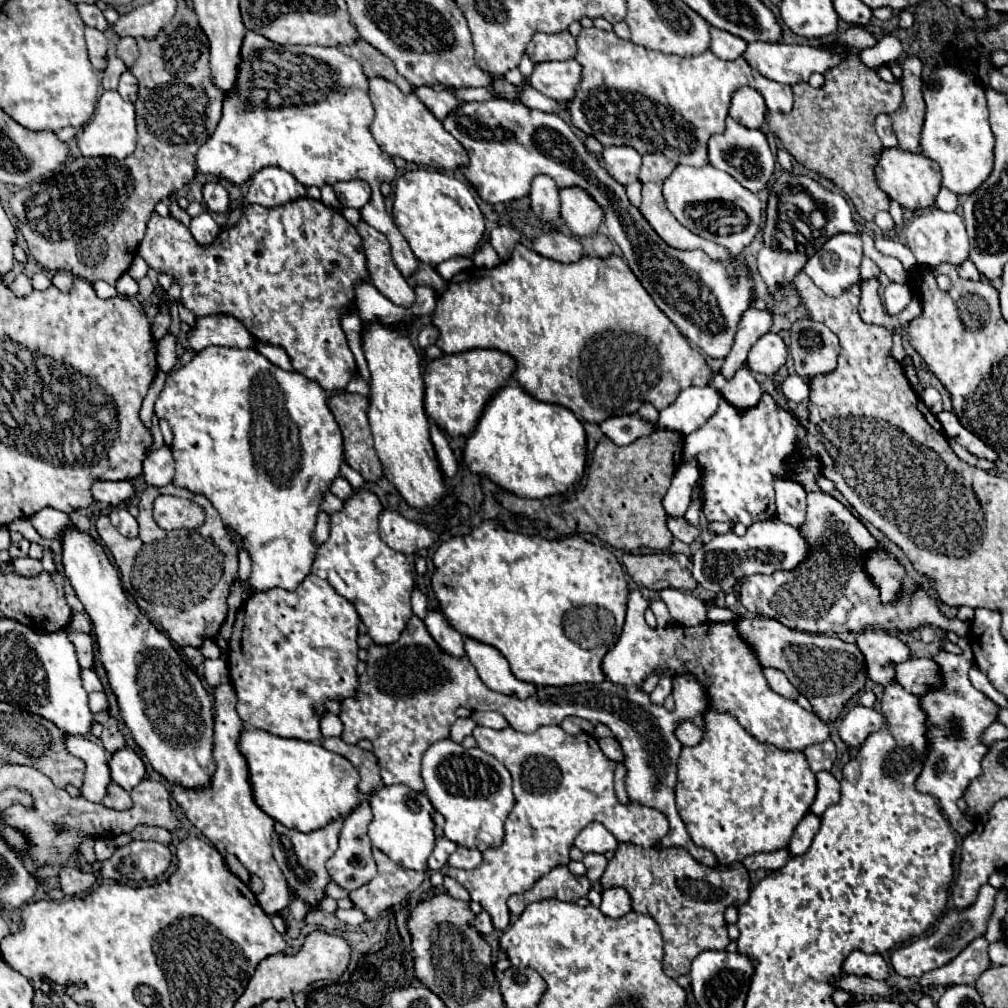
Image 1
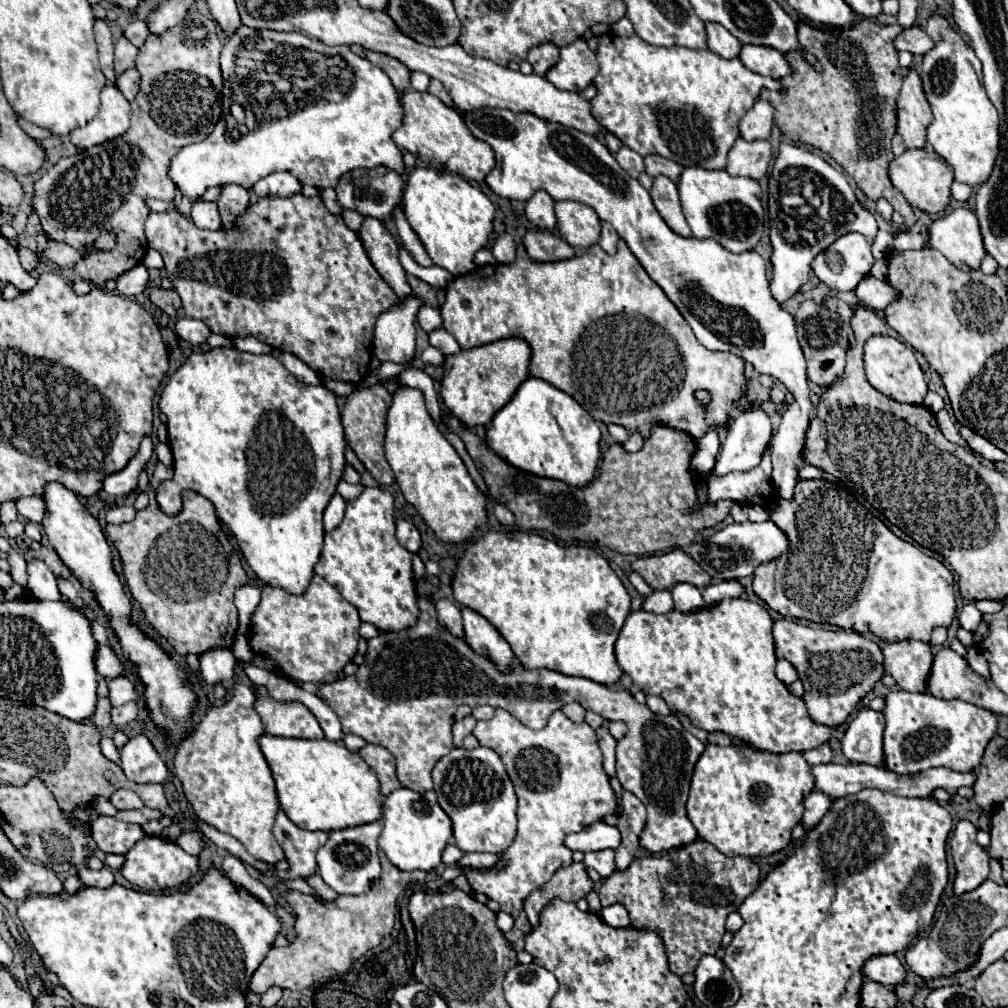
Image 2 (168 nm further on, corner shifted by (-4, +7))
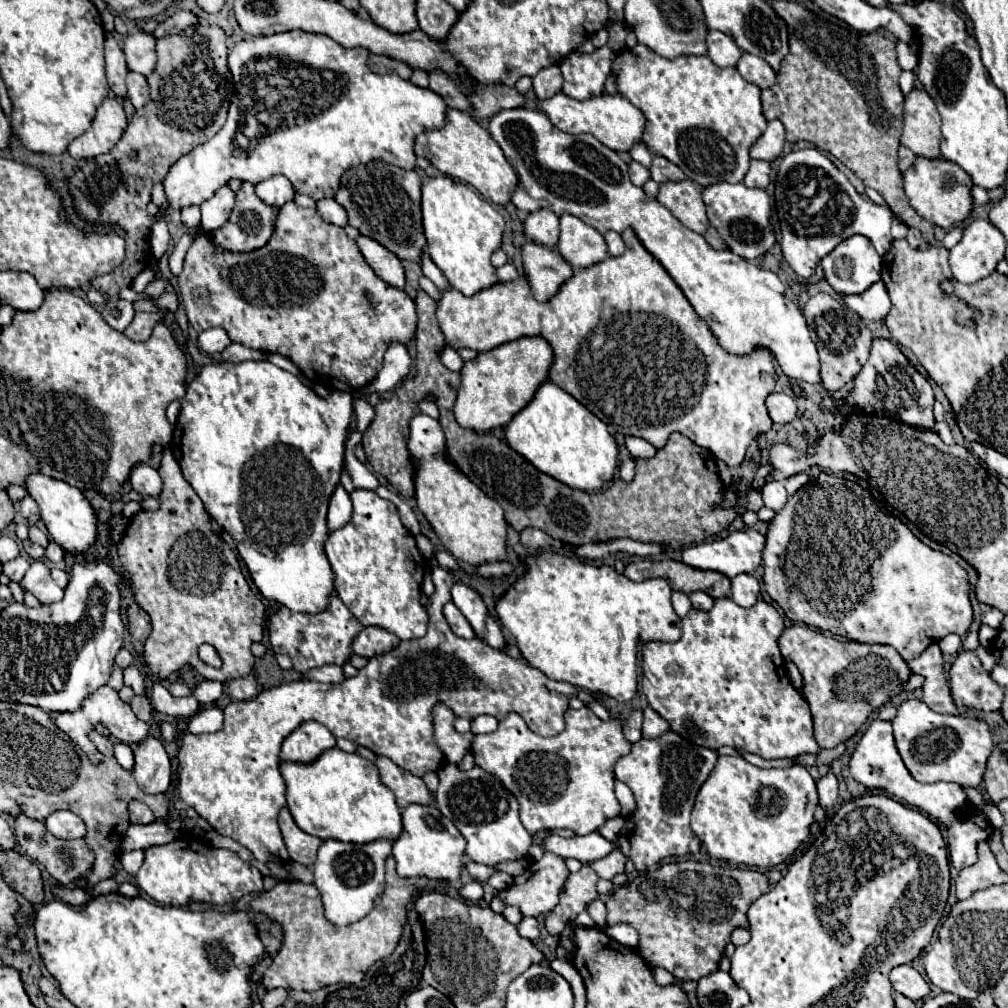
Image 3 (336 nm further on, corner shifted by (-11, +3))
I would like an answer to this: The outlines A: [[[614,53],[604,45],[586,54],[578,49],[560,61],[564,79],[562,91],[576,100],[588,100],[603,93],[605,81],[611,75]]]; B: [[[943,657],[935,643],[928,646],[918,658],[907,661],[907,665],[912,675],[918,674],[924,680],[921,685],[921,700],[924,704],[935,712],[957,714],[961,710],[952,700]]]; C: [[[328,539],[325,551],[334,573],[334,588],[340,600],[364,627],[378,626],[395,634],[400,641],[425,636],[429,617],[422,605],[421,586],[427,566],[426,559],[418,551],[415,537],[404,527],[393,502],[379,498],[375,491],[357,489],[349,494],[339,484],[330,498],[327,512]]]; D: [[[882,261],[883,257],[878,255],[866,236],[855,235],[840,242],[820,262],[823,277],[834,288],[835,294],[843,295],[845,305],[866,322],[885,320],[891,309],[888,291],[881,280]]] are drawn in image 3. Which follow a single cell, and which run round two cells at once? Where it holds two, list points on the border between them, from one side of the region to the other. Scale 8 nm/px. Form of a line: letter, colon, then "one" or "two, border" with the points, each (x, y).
A: one
B: one
C: two, border (350, 494), (349, 497), (352, 504), (351, 517), (344, 525), (329, 531)
D: two, border (880, 280), (874, 281), (859, 293), (843, 295)

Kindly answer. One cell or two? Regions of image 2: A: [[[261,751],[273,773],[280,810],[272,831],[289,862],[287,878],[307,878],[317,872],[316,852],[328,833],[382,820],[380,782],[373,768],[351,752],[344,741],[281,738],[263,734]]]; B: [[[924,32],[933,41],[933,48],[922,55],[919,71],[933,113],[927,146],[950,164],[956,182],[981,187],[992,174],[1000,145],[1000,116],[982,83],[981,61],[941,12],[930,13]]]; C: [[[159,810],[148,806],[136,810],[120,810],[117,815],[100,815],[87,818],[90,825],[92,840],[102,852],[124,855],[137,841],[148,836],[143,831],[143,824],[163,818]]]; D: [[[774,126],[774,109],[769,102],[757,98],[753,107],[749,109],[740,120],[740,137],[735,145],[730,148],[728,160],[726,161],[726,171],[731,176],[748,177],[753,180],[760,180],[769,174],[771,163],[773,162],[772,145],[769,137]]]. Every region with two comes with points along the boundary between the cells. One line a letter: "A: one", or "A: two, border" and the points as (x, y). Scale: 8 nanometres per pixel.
A: two, border (280, 809), (296, 825), (304, 829), (328, 832)
B: one
C: two, border (114, 817), (128, 821), (141, 825)
D: two, border (740, 137), (745, 140), (765, 139), (767, 141)

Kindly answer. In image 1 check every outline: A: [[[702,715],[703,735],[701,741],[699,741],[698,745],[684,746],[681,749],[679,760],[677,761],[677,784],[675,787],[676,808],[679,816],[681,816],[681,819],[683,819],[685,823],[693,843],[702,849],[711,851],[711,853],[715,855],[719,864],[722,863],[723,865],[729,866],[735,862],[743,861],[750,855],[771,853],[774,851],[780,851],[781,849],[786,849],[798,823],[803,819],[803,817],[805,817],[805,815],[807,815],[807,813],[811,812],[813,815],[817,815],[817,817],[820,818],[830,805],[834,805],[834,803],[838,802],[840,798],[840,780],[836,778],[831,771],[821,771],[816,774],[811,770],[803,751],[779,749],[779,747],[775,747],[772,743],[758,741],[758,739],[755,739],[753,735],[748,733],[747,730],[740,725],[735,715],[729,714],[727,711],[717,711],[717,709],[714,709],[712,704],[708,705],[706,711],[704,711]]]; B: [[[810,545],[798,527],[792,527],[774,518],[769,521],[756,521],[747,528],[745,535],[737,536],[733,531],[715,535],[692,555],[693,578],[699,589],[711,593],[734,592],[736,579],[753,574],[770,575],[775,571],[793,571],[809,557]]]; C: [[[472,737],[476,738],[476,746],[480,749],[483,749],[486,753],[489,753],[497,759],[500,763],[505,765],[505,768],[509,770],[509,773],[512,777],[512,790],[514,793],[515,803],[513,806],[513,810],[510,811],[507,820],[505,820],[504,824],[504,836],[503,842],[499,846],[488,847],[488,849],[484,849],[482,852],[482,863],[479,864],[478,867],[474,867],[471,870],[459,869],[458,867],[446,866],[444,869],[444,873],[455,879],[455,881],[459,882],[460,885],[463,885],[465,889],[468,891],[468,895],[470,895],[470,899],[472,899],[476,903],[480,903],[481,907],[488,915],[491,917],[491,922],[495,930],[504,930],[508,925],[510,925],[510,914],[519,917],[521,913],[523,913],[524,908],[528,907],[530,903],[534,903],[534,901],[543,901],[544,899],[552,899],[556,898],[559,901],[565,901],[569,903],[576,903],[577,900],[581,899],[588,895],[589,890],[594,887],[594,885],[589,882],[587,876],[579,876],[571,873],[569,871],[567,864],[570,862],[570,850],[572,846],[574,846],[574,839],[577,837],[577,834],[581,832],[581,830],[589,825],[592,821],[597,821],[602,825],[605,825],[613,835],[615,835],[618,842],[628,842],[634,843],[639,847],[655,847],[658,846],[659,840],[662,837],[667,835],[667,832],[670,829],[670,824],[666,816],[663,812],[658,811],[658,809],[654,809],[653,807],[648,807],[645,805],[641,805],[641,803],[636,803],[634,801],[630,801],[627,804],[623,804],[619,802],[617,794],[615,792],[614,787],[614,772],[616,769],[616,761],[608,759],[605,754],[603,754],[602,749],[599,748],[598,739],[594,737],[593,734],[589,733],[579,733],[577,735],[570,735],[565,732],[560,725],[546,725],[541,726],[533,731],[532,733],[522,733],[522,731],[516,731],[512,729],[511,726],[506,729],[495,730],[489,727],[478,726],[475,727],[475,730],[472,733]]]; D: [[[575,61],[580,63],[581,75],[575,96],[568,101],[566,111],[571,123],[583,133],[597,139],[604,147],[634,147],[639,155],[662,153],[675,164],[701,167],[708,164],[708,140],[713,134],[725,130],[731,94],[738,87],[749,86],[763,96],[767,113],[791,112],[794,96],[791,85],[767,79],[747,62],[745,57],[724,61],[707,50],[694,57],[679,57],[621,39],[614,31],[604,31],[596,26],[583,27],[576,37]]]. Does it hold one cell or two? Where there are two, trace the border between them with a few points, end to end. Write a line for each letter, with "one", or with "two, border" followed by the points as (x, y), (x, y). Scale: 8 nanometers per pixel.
A: two, border (816, 774), (816, 794), (810, 805), (810, 811)
B: one
C: two, border (566, 865), (561, 863), (553, 866), (528, 888), (513, 893), (506, 900), (510, 913)
D: one

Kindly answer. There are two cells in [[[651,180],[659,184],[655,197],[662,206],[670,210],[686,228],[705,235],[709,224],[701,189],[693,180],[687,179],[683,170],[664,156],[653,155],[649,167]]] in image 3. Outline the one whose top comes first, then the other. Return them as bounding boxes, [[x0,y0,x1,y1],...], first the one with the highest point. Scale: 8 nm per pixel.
[[649,155,687,184],[655,180,711,235]]

